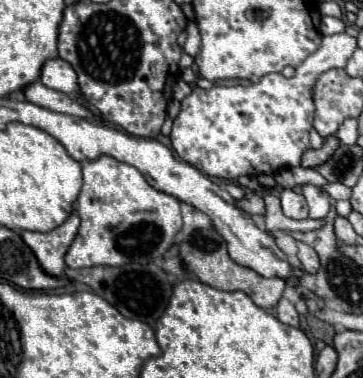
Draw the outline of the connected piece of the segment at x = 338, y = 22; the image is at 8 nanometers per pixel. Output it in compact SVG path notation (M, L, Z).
M321 16L319 30L323 36L340 33L345 31L345 29L346 25L341 19L330 16Z

